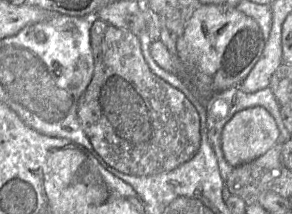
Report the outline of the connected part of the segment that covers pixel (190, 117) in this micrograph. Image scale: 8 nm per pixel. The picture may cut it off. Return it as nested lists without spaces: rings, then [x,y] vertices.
[[[98,18],[91,19],[93,75],[79,99],[78,119],[95,153],[110,167],[132,176],[169,172],[192,159],[200,148],[199,116],[182,92],[157,77],[145,63],[138,37]]]

